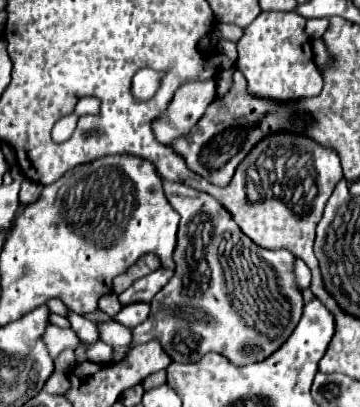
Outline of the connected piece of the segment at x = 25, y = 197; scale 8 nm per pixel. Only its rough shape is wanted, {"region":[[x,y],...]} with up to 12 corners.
{"region":[[23,179],[19,199],[23,205],[41,197],[43,185]]}

